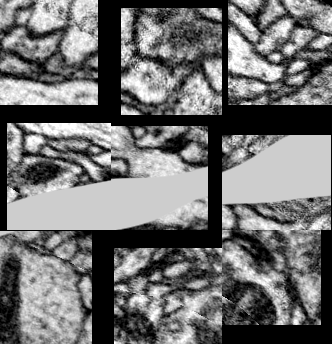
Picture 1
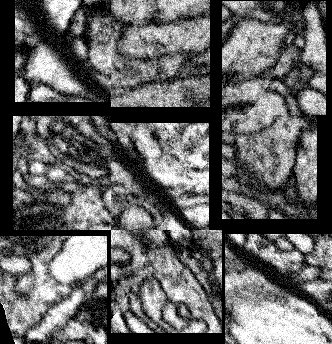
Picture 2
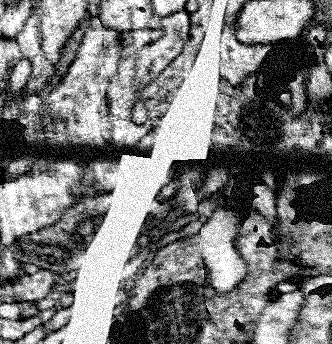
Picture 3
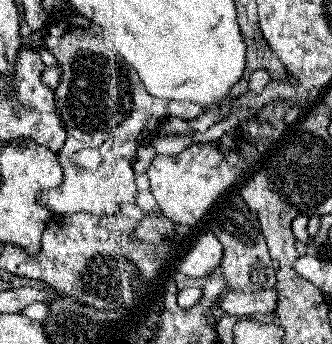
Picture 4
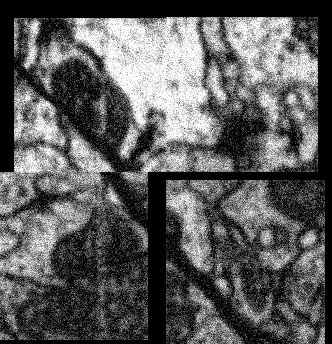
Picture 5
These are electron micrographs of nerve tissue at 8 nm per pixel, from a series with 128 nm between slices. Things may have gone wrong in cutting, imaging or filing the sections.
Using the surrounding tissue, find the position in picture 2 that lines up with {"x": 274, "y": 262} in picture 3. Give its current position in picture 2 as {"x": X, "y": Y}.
{"x": 92, "y": 305}

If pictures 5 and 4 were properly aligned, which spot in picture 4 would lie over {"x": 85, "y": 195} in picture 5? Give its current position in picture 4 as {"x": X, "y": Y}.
{"x": 107, "y": 214}

